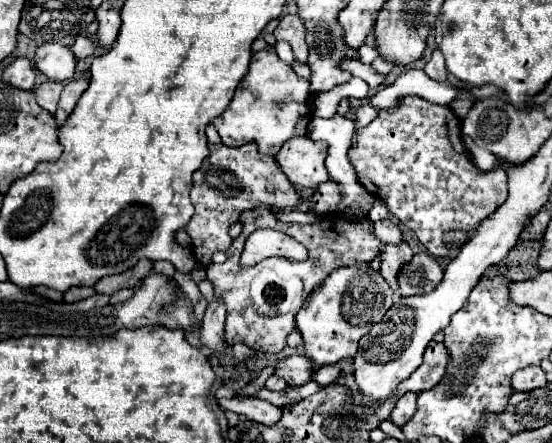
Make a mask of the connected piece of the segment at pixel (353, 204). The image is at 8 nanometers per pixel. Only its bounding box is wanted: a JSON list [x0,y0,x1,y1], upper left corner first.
[308,117,374,219]

